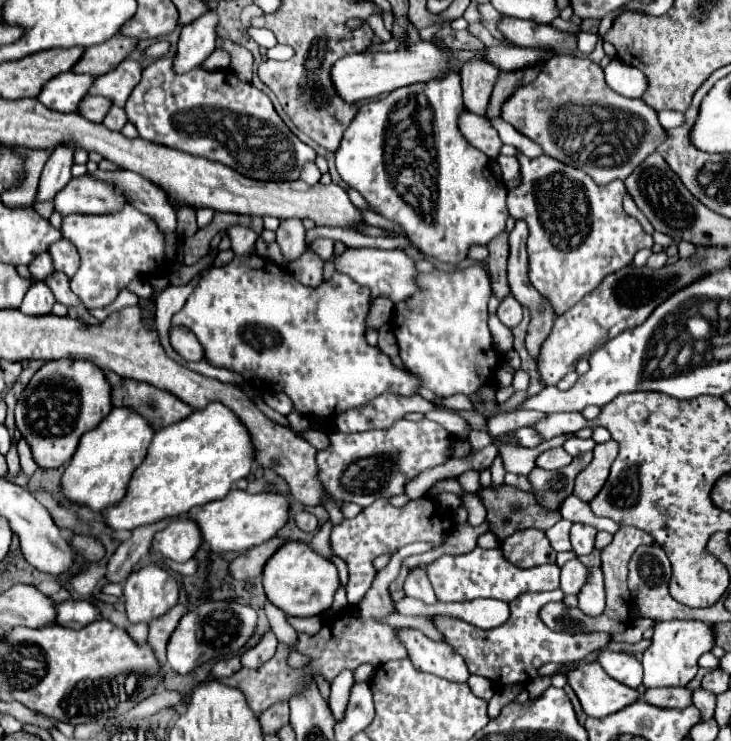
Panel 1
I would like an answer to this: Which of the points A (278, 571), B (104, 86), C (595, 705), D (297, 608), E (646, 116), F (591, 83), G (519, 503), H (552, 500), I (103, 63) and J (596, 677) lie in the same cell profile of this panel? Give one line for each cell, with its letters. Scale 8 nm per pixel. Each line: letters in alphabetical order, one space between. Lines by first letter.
A D
B
C J
E F
G
H
I

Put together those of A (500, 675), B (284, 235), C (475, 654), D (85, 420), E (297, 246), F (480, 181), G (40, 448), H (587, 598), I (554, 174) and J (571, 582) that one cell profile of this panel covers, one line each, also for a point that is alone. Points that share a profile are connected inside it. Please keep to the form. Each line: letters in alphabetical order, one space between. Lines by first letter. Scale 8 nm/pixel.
A C
B E
D G
F
H
I
J

